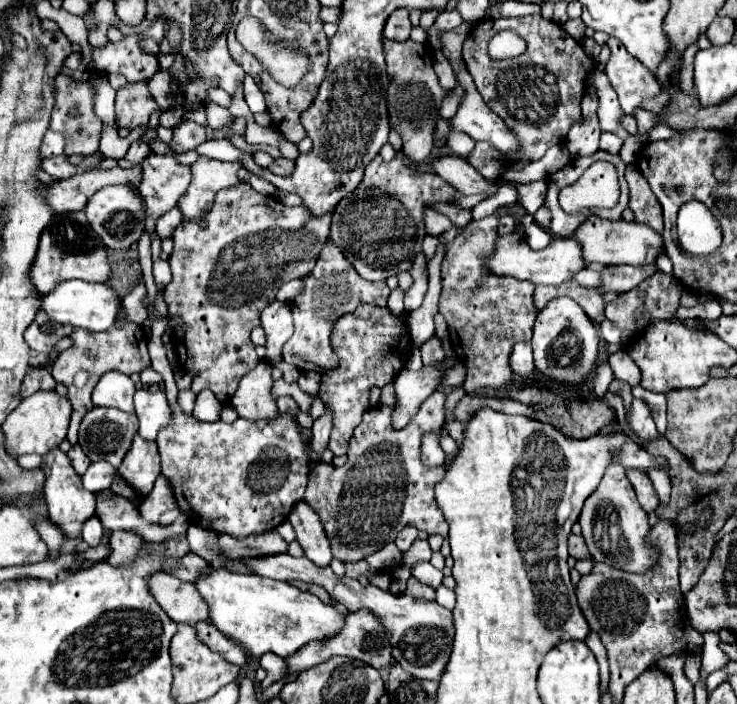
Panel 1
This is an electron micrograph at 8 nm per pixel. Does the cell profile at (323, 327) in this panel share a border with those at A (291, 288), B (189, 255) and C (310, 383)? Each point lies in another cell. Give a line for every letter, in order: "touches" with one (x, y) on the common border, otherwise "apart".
A: touches (299, 291)
B: touches (318, 259)
C: touches (312, 371)

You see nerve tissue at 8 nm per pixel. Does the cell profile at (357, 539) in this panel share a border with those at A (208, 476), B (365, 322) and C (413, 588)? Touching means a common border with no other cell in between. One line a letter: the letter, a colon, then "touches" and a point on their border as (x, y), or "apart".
A: touches (307, 481)
B: touches (355, 428)
C: apart

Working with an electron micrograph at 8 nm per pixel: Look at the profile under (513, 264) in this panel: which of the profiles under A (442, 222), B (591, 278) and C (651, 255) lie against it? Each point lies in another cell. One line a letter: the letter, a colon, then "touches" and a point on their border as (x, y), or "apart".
A: apart
B: touches (578, 272)
C: touches (582, 248)

